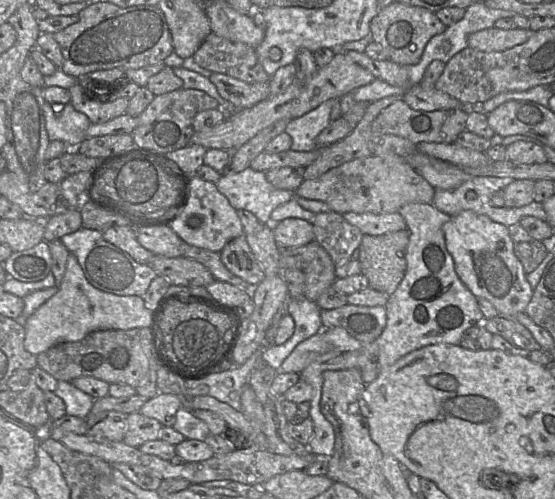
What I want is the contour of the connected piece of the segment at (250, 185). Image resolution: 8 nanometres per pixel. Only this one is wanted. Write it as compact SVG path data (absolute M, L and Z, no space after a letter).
M250 167L238 173L231 170L220 172L216 187L235 210L250 211L262 224L275 224L270 219L272 211L295 194L275 188L266 179L265 172Z

